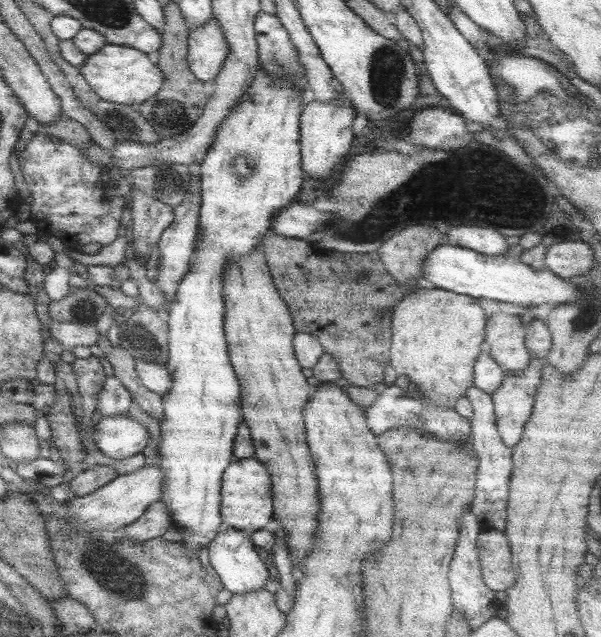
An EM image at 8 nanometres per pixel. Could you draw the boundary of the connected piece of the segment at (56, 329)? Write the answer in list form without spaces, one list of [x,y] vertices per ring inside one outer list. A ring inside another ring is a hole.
[[[50,323],[50,335],[62,345],[64,351],[74,347],[94,347],[98,341],[98,331],[94,325],[76,325],[76,323]]]

